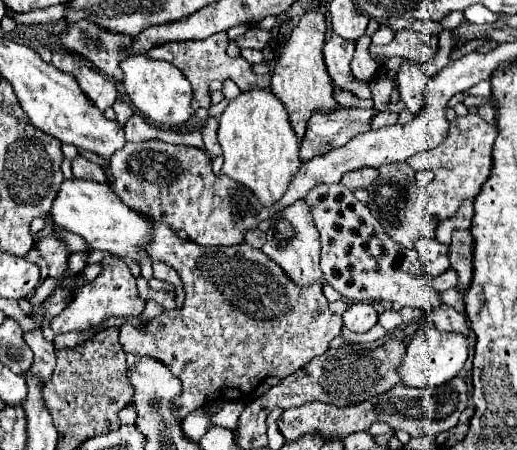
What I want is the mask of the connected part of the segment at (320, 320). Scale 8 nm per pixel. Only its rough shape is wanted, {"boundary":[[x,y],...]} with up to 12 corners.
{"boundary":[[155,223],[181,309],[125,351],[183,383],[177,417],[289,377],[341,335],[321,283]]}

